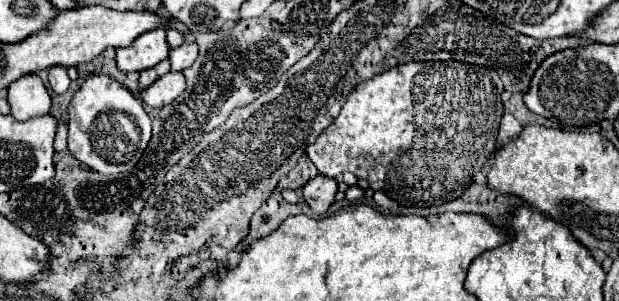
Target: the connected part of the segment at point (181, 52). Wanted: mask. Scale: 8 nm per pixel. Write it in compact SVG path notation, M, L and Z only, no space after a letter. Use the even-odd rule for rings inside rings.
M184 43L176 49L170 51L170 63L172 63L172 71L184 71L188 69L198 57L198 45L196 43Z

